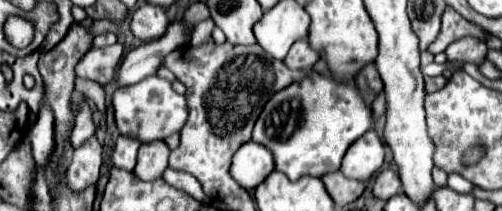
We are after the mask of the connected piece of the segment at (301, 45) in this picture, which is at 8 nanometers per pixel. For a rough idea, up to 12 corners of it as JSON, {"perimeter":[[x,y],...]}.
{"perimeter":[[300,39],[288,51],[284,63],[308,71],[320,59],[308,39]]}

